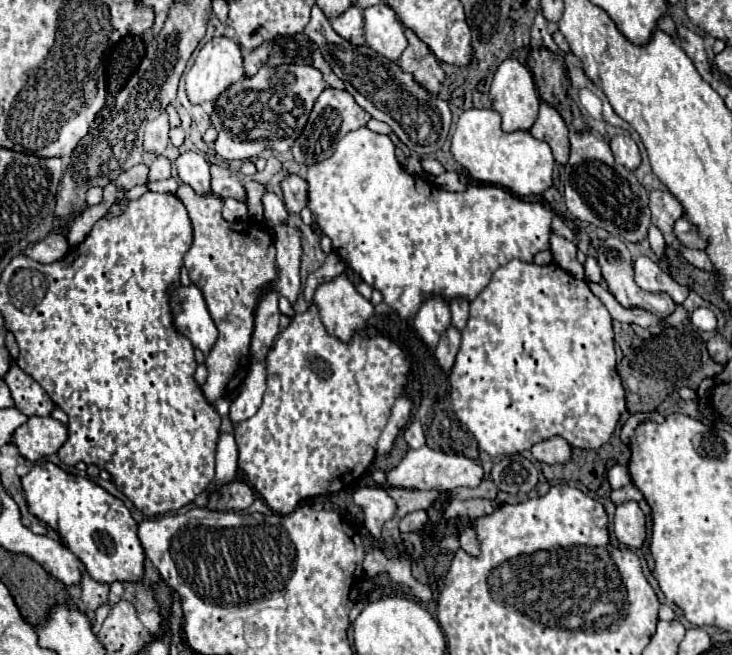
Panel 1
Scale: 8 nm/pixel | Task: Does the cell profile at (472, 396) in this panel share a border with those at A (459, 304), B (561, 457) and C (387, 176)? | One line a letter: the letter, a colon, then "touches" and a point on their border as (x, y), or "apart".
A: touches (468, 316)
B: touches (553, 437)
C: touches (493, 274)

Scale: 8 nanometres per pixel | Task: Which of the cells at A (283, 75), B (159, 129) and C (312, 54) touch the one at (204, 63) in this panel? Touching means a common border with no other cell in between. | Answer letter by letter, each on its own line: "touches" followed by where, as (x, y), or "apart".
A: touches (228, 87)
B: apart
C: touches (242, 63)

